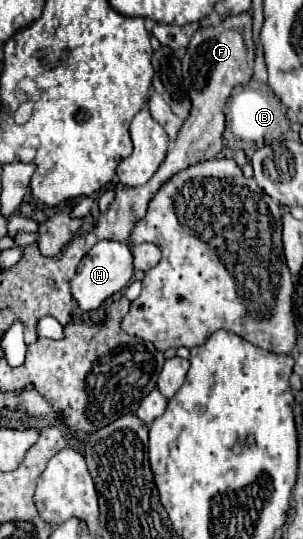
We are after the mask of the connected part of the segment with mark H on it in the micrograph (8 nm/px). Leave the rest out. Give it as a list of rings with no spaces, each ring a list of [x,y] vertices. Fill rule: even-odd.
[[[98,241],[88,255],[80,261],[78,269],[76,269],[76,277],[70,281],[70,291],[74,301],[78,303],[78,307],[84,313],[96,311],[100,309],[100,305],[112,297],[114,293],[118,293],[120,289],[124,289],[130,279],[132,279],[132,253],[130,247],[126,243],[118,243],[118,241]]]

